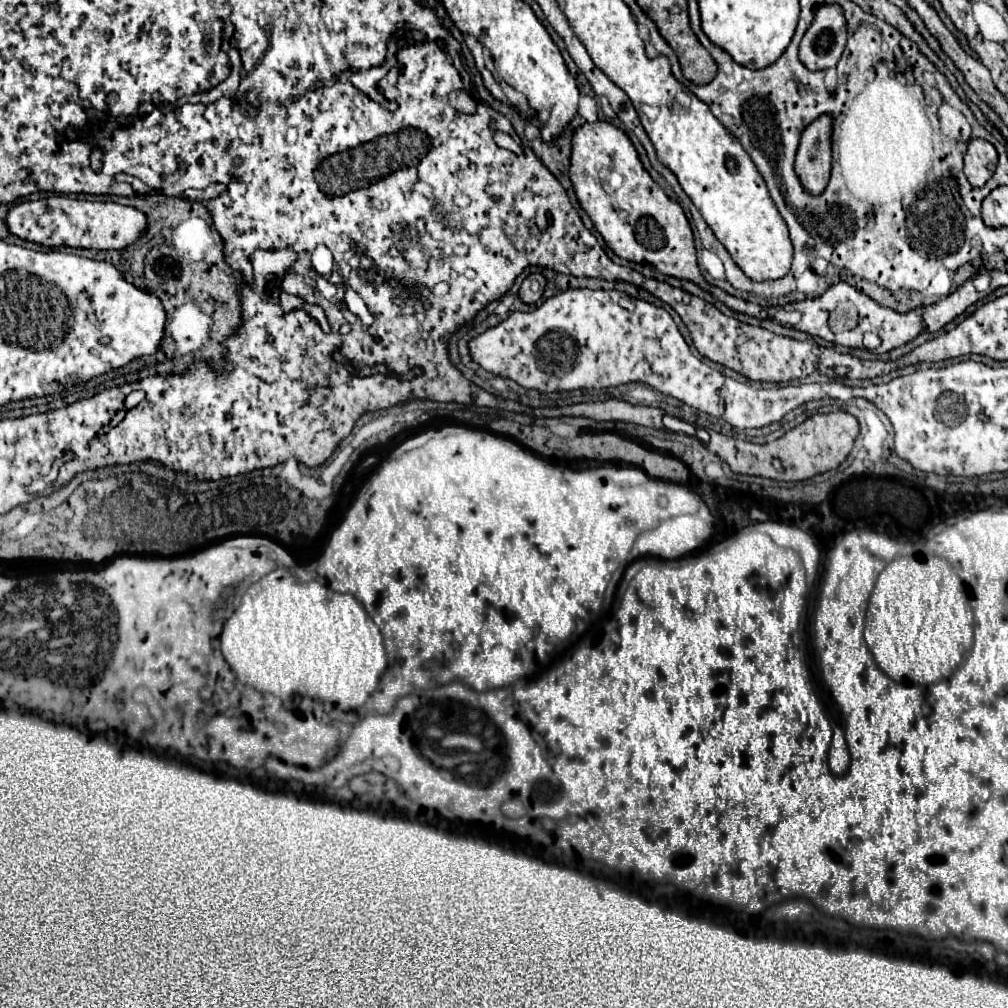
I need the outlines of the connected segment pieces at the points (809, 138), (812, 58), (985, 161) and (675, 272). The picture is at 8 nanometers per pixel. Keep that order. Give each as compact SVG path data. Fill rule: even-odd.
M820 115L814 119L800 137L800 147L796 153L796 173L802 185L818 195L824 191L832 169L832 123L830 115Z
M838 3L818 7L812 25L800 43L800 61L810 71L836 67L846 47L846 17Z
M972 139L968 143L968 151L964 157L964 171L968 173L968 181L976 187L984 187L986 181L994 175L998 165L998 153L990 141Z
M608 121L576 127L572 135L570 181L578 203L618 257L656 265L664 275L688 279L706 291L714 291L696 265L694 237L682 207L672 201L642 167L642 161L624 131ZM604 173L618 173L622 177L620 187L606 187Z

